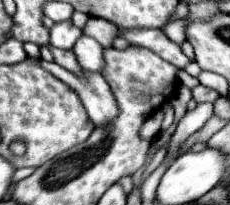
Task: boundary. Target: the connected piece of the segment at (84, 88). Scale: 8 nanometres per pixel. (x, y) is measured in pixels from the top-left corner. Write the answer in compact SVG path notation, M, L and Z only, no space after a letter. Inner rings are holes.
M40 60L40 64L44 70L48 70L50 74L54 74L56 78L60 78L62 82L66 82L70 88L74 88L78 92L90 120L96 126L106 126L110 120L114 120L114 116L118 116L118 104L116 104L114 94L112 94L108 82L104 80L104 76L86 72L86 78L78 78L76 74L64 70L62 66L58 66L54 62Z

